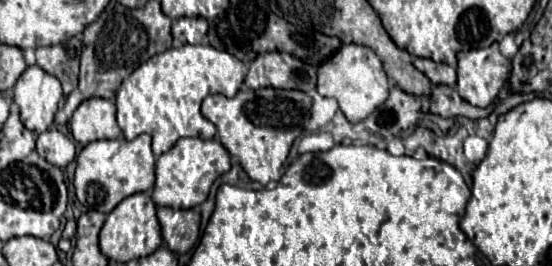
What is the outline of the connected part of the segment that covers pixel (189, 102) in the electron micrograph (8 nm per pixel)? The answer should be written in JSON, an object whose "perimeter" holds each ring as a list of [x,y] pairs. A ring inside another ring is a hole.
{"perimeter":[[[212,46],[170,48],[152,56],[138,66],[116,92],[116,118],[126,140],[134,140],[140,134],[152,136],[152,150],[156,156],[168,152],[176,140],[184,136],[214,138],[216,126],[200,112],[200,104],[208,94],[236,96],[246,78],[246,66],[232,54],[216,50]]]}

